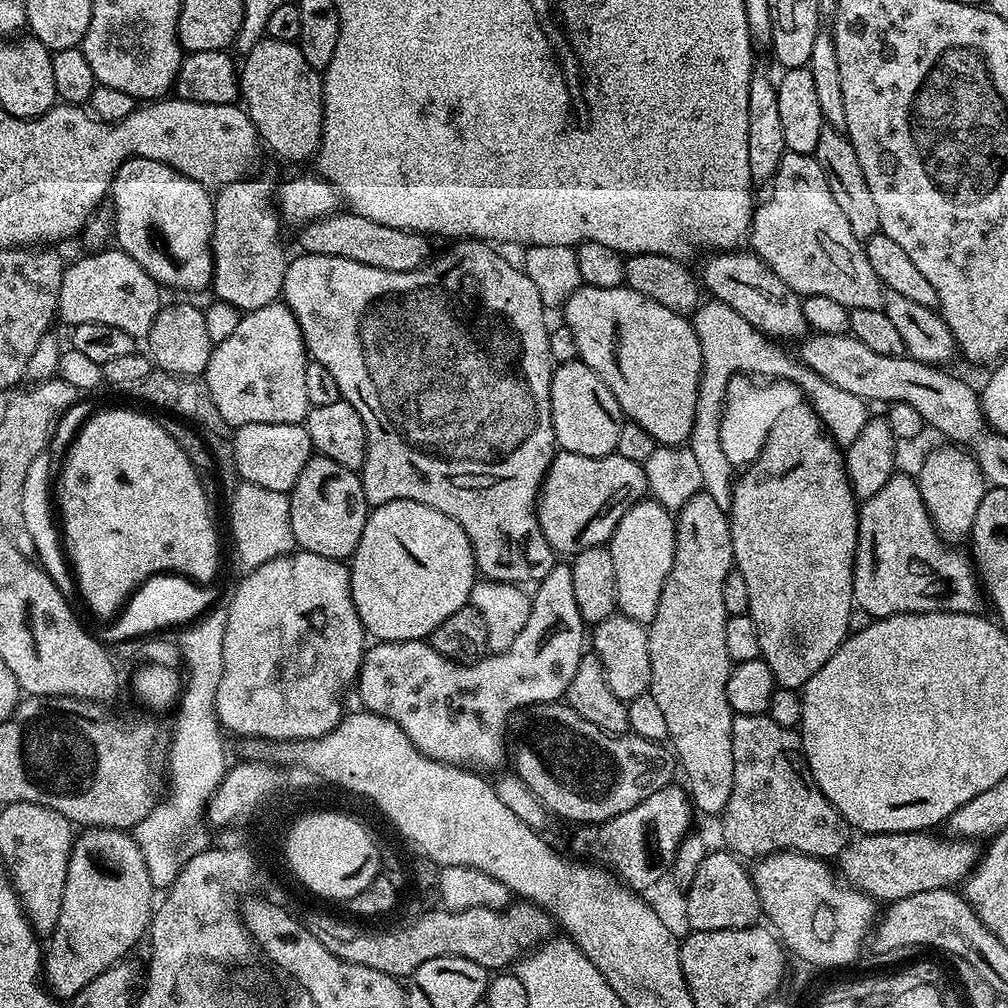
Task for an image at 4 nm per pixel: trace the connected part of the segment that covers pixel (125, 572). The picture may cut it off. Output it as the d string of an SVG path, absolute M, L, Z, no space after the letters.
M112 408L109 412L100 413L97 411L81 426L72 443L68 445L62 461L64 461L64 469L60 472L60 506L58 502L58 516L62 521L62 540L70 553L70 564L74 569L79 595L84 595L84 600L94 615L115 617L127 604L128 597L145 580L157 574L179 574L203 585L212 582L208 580L214 579L216 571L220 568L220 544L216 541L216 524L212 521L212 512L208 509L208 496L204 493L203 482L200 481L203 479L201 473L197 472L190 462L190 458L186 458L182 446L174 442L174 438L168 433L163 423L155 424L150 417L143 416L140 412L131 412L128 408Z

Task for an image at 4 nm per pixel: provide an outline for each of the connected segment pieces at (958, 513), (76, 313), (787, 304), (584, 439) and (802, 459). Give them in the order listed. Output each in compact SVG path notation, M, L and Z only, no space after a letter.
M948 446L932 452L924 460L920 468L918 483L924 504L932 516L932 525L936 533L945 542L960 542L971 533L974 518L978 514L978 506L986 491L986 481L971 451L960 446Z
M112 246L99 252L88 252L81 260L67 265L62 278L62 290L58 294L58 316L68 326L98 322L106 326L118 326L126 334L137 338L147 337L154 318L160 313L161 285L156 283L130 254Z
M720 250L705 260L708 261L705 262L704 269L699 269L698 272L703 291L711 299L721 300L730 306L730 310L738 310L738 314L742 314L742 318L746 318L746 322L750 322L757 333L781 341L799 341L809 335L806 314L802 314L802 297L790 290L790 286L786 286L786 282L782 282L782 278L770 270L765 260L748 250Z
M579 359L571 360L569 364L555 365L550 382L550 410L556 443L563 451L583 456L611 456L615 453L618 434L626 422L626 417L620 411L614 394L610 394L610 390L602 382L602 378L598 378L598 374L594 374L594 370L590 370Z
M803 402L779 415L756 460L735 477L732 485L732 507L728 512L728 525L732 535L732 562L735 571L742 574L742 579L745 580L750 593L748 616L754 622L754 630L758 630L760 655L766 662L766 666L770 666L777 685L781 688L803 689L804 684L810 682L810 678L814 678L818 670L822 670L830 654L834 654L834 650L838 650L838 646L842 646L842 642L850 635L847 623L850 622L850 614L854 609L852 595L854 594L854 558L858 542L858 501L848 481L845 457L841 445L837 444L826 431L812 405Z

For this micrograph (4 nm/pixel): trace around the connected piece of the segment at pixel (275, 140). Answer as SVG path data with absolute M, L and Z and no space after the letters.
M257 39L254 47L243 57L240 69L240 95L242 107L252 119L256 135L264 140L284 160L308 160L317 155L324 125L324 82L321 73L302 58L299 43Z

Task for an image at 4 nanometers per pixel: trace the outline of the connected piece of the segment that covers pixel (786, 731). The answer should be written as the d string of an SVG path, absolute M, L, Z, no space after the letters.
M738 716L732 718L732 753L734 754L734 786L730 790L730 802L724 807L719 821L727 851L741 857L759 858L775 852L793 850L807 856L836 858L848 841L853 839L853 829L838 814L838 810L818 790L812 781L804 750L800 746L797 729L778 726L767 716Z

